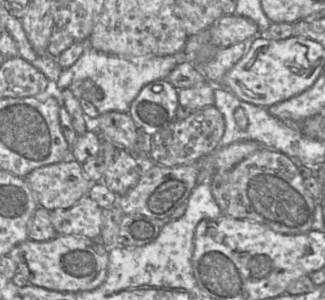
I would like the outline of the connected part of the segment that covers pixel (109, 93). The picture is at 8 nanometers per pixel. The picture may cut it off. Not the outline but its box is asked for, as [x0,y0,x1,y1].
[56,46,187,114]

